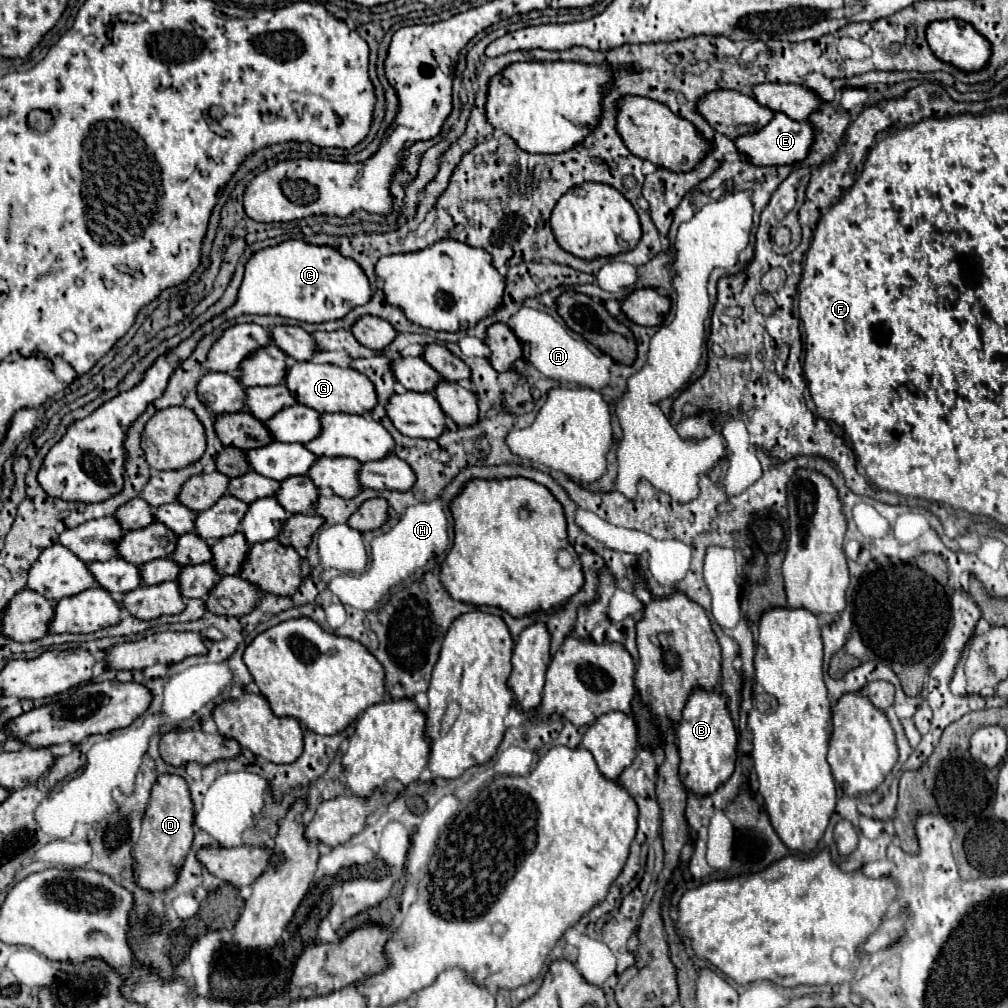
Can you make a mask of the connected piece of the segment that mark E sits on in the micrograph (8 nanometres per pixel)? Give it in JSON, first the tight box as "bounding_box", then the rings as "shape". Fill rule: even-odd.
{"bounding_box":[734,112,814,166],"shape":[[[776,112],[774,118],[764,128],[734,138],[734,146],[738,148],[740,154],[746,156],[746,160],[750,164],[782,166],[782,164],[794,164],[794,162],[804,160],[812,146],[812,140],[814,140],[814,130],[808,122],[796,122],[796,120],[790,120],[788,116]]]}

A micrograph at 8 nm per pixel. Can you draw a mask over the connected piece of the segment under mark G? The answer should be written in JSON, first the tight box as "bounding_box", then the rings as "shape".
{"bounding_box":[284,362,376,414],"shape":[[[296,362],[286,370],[284,384],[300,404],[316,412],[368,414],[376,406],[374,384],[368,380],[368,376],[352,368],[338,368],[332,364],[314,364],[314,362]]]}

